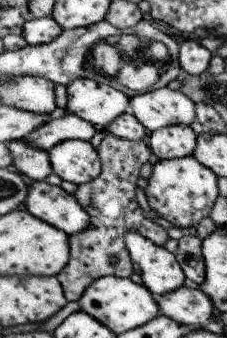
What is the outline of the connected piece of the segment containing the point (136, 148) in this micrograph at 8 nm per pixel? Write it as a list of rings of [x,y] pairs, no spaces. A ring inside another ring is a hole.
[[[108,132],[97,150],[103,163],[101,175],[94,181],[80,184],[74,192],[81,206],[91,215],[92,226],[80,234],[70,236],[72,244],[69,265],[57,275],[65,288],[65,296],[69,302],[78,302],[97,279],[113,275],[132,277],[136,268],[127,248],[125,237],[128,232],[140,232],[160,245],[166,245],[169,238],[166,228],[156,225],[154,221],[142,215],[142,207],[136,197],[140,169],[146,161],[152,159],[153,151],[148,143],[144,139],[119,138]],[[112,257],[116,257],[116,263],[112,261]]]

